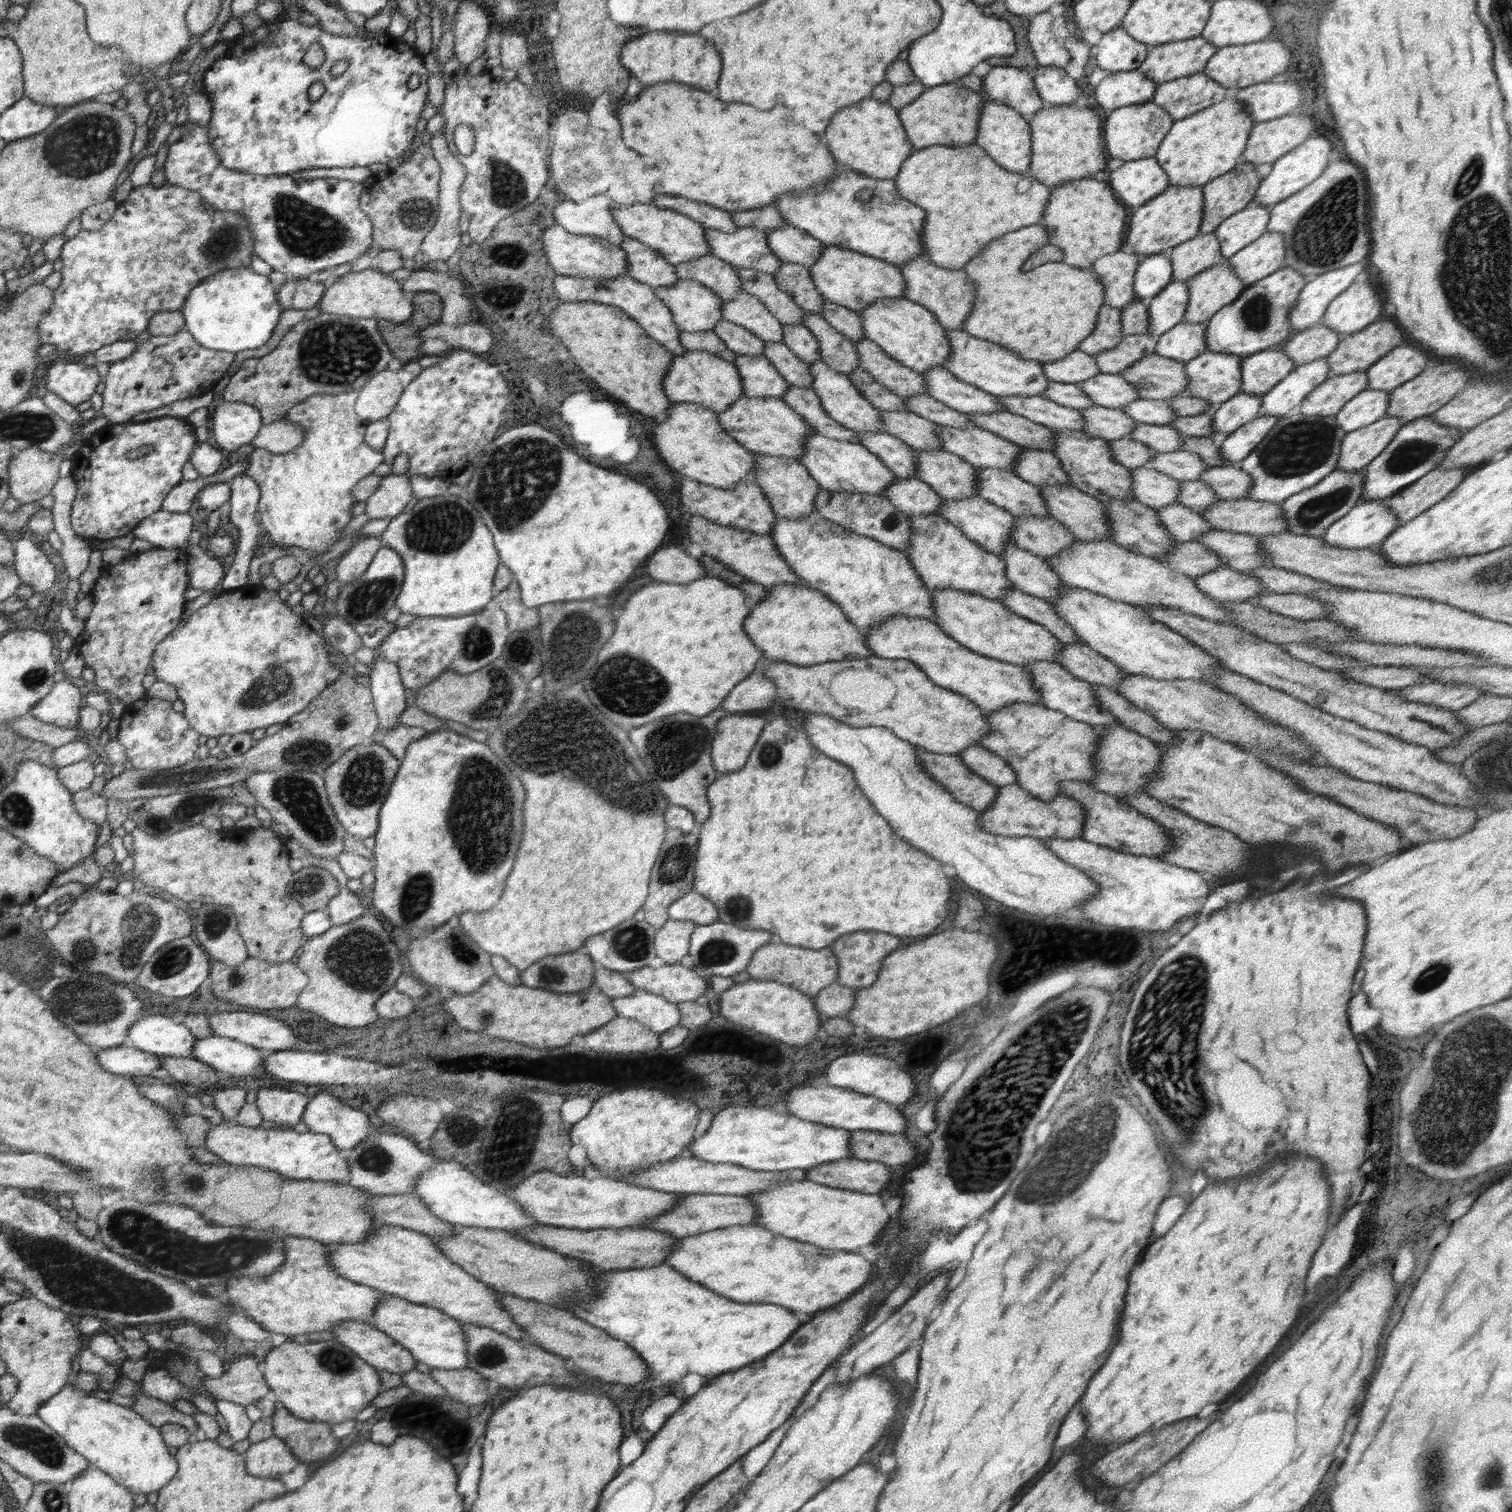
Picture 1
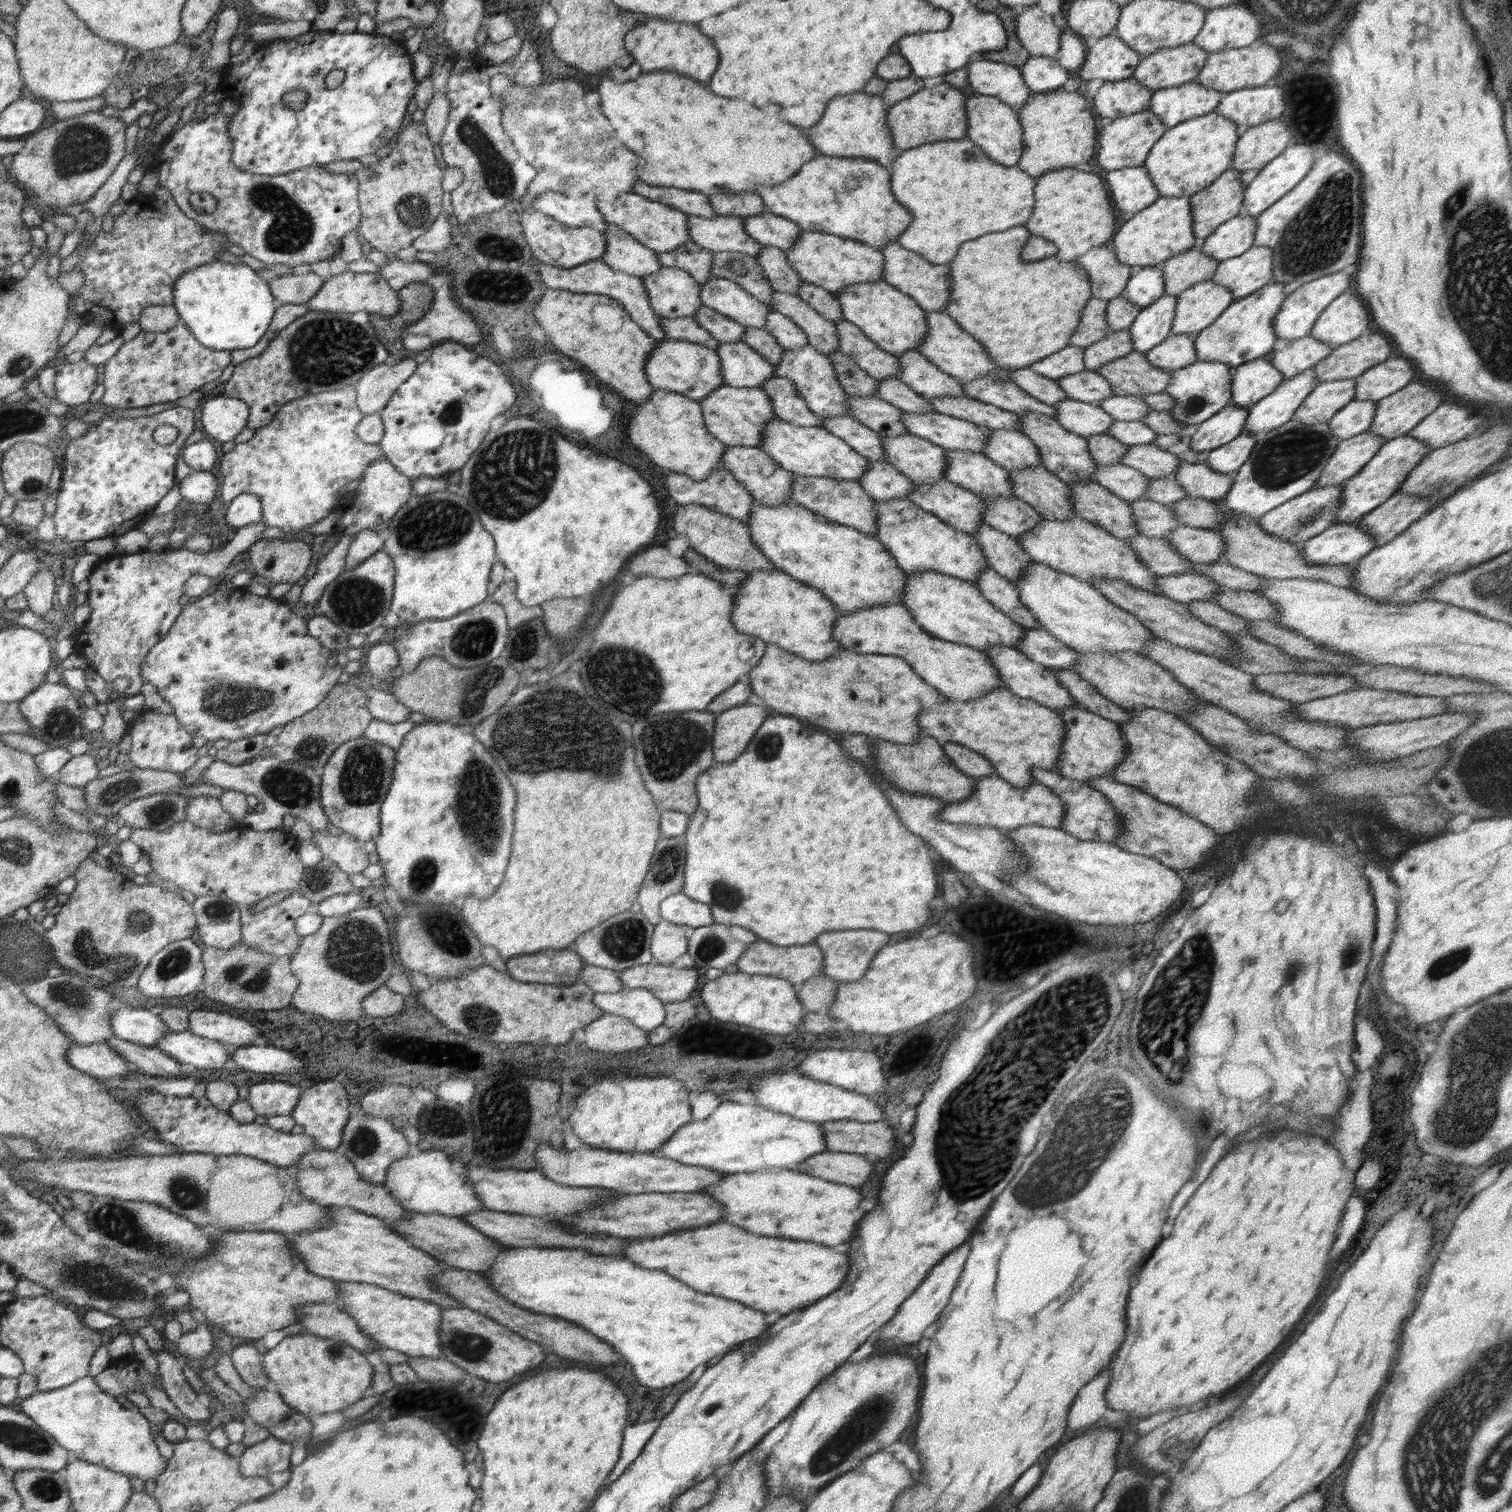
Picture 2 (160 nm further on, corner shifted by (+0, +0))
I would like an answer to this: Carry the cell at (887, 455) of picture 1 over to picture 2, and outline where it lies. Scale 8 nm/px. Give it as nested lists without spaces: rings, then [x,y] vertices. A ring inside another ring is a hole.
[[[850,415],[821,417],[823,428],[846,441],[856,452],[875,461],[883,460],[883,437]]]

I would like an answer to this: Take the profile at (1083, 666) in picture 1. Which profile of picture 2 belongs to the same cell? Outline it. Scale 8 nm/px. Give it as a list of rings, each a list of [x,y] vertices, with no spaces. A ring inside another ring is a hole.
[[[1026,628],[1015,649],[1044,667],[1070,672],[1074,672],[1080,654],[1080,651],[1066,646],[1044,628]]]

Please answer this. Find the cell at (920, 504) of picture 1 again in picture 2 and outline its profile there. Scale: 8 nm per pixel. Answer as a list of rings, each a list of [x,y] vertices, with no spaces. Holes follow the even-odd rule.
[[[870,460],[869,469],[859,478],[864,492],[874,500],[908,499],[916,486],[905,474],[883,460]]]

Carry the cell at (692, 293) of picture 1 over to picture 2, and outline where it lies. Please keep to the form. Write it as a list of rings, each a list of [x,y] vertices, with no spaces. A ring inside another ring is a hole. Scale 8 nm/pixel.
[[[662,266],[642,279],[651,307],[662,317],[693,317],[702,306],[702,285],[685,270]]]

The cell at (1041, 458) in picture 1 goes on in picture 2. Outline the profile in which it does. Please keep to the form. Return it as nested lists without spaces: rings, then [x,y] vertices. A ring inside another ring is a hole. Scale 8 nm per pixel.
[[[992,429],[983,454],[1006,470],[1042,467],[1036,445],[1020,431]]]

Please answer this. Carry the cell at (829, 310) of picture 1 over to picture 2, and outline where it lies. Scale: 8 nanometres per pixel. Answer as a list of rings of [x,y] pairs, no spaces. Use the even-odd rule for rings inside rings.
[[[804,281],[798,287],[797,295],[828,320],[836,322],[844,319],[840,301],[825,288]]]

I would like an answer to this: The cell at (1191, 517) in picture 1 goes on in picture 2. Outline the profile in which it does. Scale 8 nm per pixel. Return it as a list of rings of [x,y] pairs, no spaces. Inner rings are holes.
[[[1150,499],[1129,501],[1135,527],[1140,535],[1166,538],[1172,529],[1180,526],[1173,515],[1171,505],[1154,502]]]

